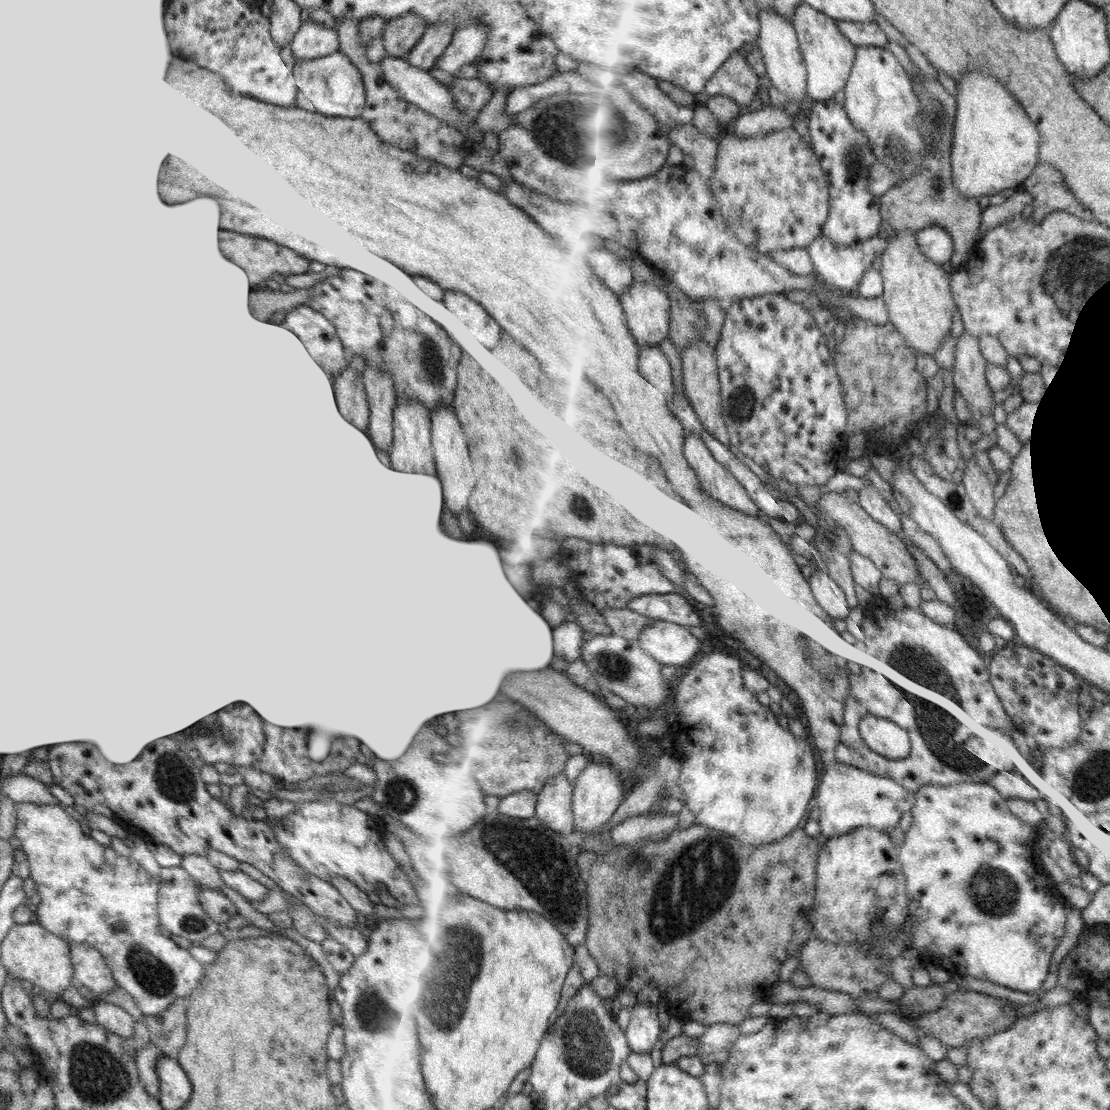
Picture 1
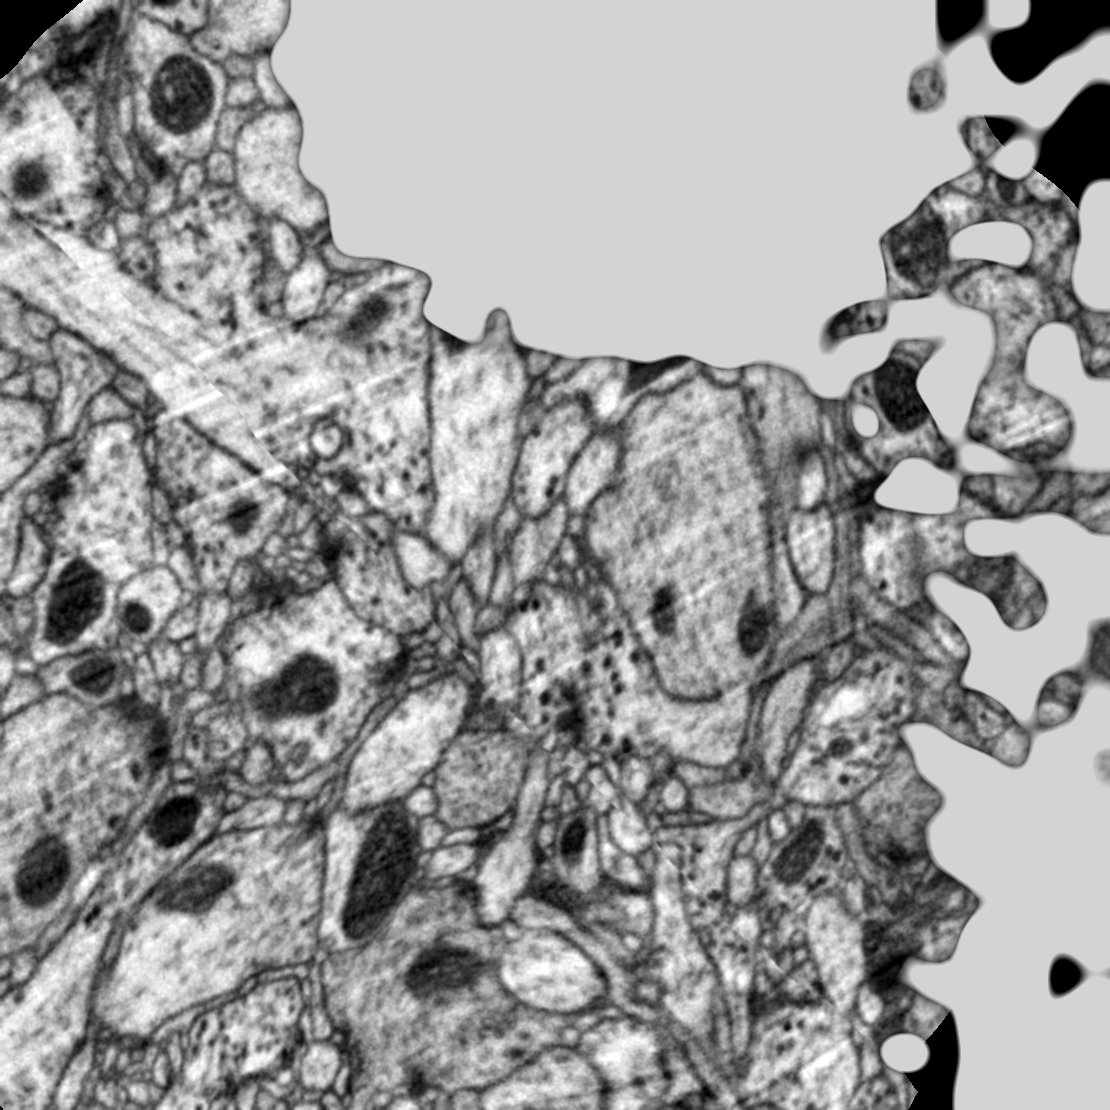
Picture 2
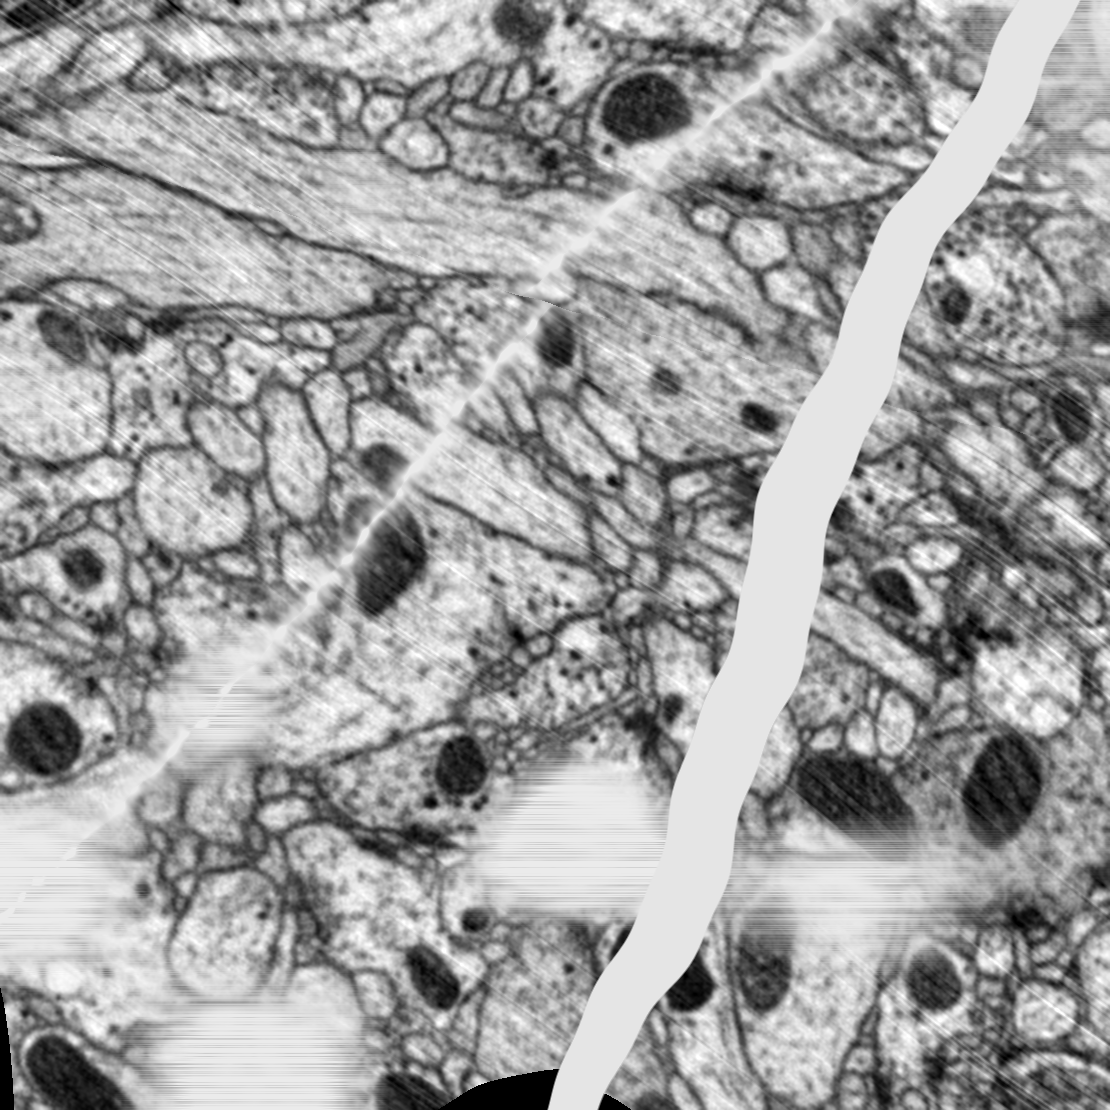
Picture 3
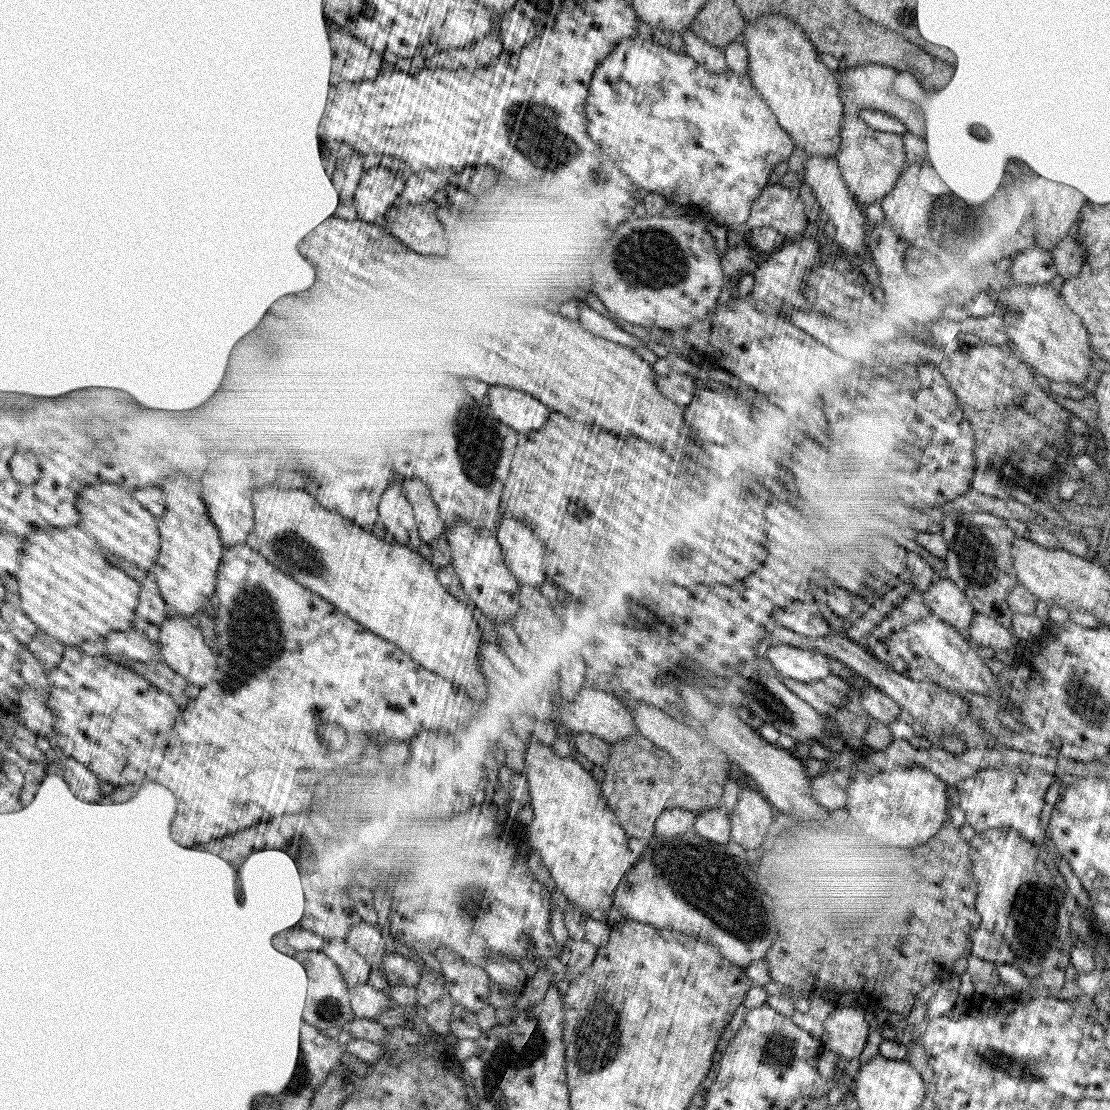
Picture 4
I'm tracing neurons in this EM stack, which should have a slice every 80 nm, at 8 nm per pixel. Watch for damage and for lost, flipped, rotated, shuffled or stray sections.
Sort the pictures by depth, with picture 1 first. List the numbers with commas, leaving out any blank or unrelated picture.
1, 3, 4, 2

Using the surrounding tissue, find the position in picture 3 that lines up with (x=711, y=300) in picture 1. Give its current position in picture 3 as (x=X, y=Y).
(x=831, y=206)

